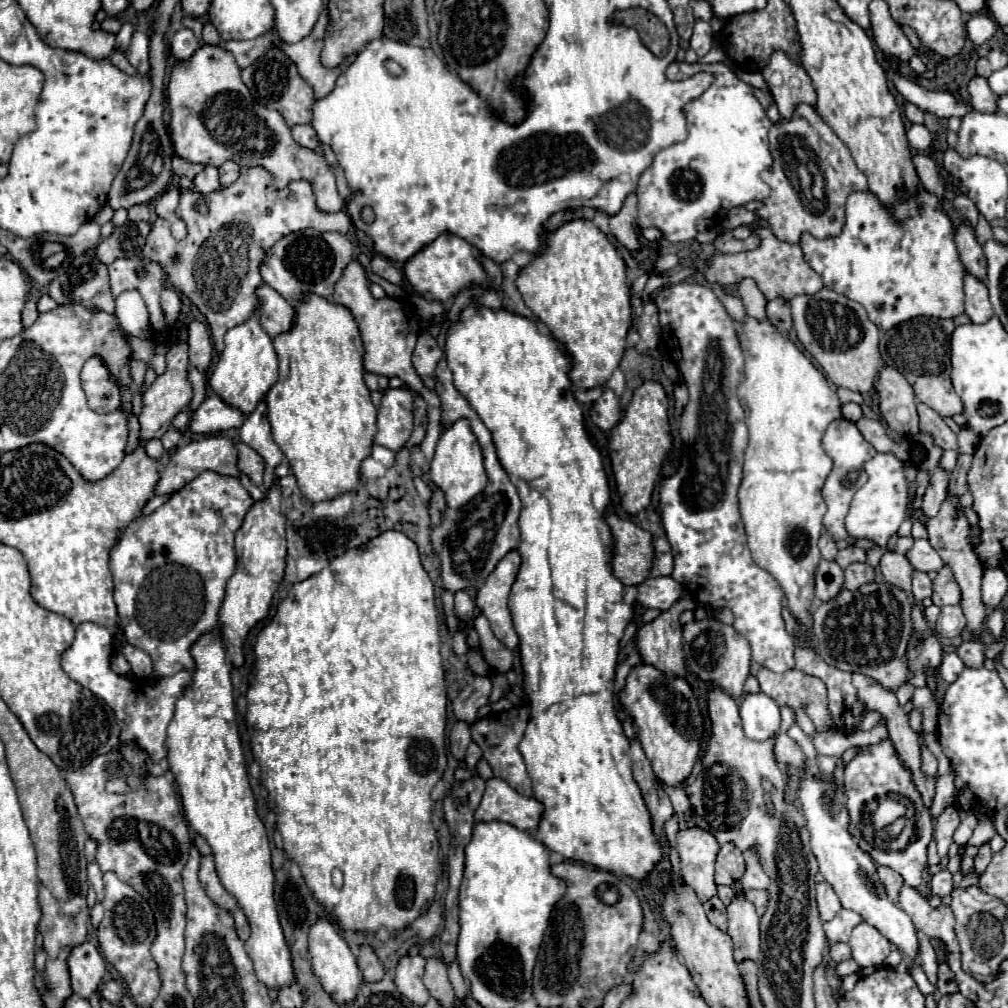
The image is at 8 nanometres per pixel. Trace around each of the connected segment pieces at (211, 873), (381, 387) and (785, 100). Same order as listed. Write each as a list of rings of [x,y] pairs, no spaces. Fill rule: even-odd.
[[[205,855],[201,859],[201,869],[199,869],[199,881],[203,883],[207,895],[211,897],[211,901],[227,911],[233,911],[237,909],[237,901],[233,895],[229,895],[225,891],[225,887],[221,885],[219,877],[217,877],[217,871],[215,871],[215,863],[213,863],[213,855]]]
[[[365,373],[365,383],[371,391],[385,391],[389,385],[387,385],[387,377],[381,377],[381,375],[373,375],[373,373]]]
[[[775,51],[771,55],[767,67],[761,73],[763,73],[765,81],[771,85],[769,89],[773,93],[773,99],[779,107],[781,117],[789,119],[793,115],[795,105],[799,105],[799,103],[809,103],[815,107],[815,91],[813,91],[809,75],[797,61],[791,61],[787,53]],[[775,71],[781,73],[781,83],[771,85],[769,79]]]

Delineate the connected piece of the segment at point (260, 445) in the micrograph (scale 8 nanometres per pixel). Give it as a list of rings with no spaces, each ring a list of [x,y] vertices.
[[[259,401],[257,409],[245,417],[239,437],[245,445],[255,449],[265,463],[264,486],[269,489],[273,484],[275,474],[274,470],[281,461],[283,461],[283,451],[275,445],[271,437],[271,427],[267,421],[267,405],[265,401]]]

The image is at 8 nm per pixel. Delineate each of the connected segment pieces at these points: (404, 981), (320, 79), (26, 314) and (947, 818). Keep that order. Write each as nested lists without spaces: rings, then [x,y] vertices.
[[[403,955],[395,969],[395,985],[399,987],[399,991],[403,991],[403,995],[407,995],[407,999],[419,1005],[427,1003],[429,999],[429,991],[423,985],[423,969],[425,959],[419,955]]]
[[[321,23],[315,25],[315,29],[311,31],[311,35],[307,35],[305,39],[301,39],[299,43],[287,45],[281,43],[279,39],[275,39],[275,45],[283,51],[287,51],[287,55],[295,61],[299,73],[303,75],[303,79],[307,79],[307,83],[311,83],[313,91],[315,91],[315,99],[323,99],[325,95],[329,95],[335,87],[335,81],[339,77],[339,73],[351,63],[351,59],[355,59],[355,55],[347,57],[343,61],[341,67],[337,69],[327,69],[319,63],[319,53],[321,53]]]
[[[27,301],[27,303],[25,303],[25,309],[23,309],[23,327],[25,327],[25,329],[31,327],[37,317],[39,317],[37,305],[35,305],[33,301]]]
[[[951,807],[943,809],[943,813],[935,819],[935,839],[939,857],[947,857],[947,849],[953,843],[953,831],[957,829],[957,825],[959,825],[959,815]]]

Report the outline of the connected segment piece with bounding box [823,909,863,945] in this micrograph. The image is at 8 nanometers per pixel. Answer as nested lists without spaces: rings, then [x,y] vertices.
[[[841,909],[831,921],[823,923],[823,929],[825,929],[825,935],[827,935],[827,941],[833,945],[833,943],[847,943],[849,937],[851,937],[851,929],[861,923],[863,919],[855,913],[855,911],[847,911],[847,909]]]

